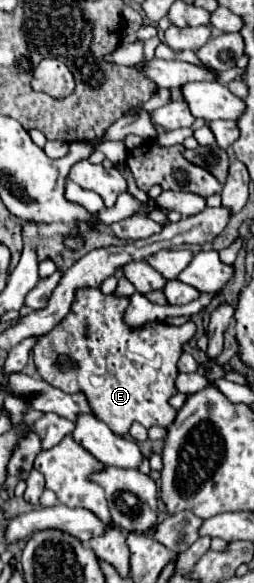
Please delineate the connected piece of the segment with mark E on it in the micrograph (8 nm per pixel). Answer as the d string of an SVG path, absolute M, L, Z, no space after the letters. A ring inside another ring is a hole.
M81 289L69 315L33 347L41 379L65 393L83 393L93 415L107 423L115 435L127 435L133 423L141 423L145 429L153 425L169 427L173 423L177 411L169 405L169 399L177 393L177 361L183 345L195 335L193 321L179 327L161 321L149 321L139 329L131 327L123 321L127 307L127 297L103 295L99 289ZM61 355L71 359L71 369L63 371L59 367Z

